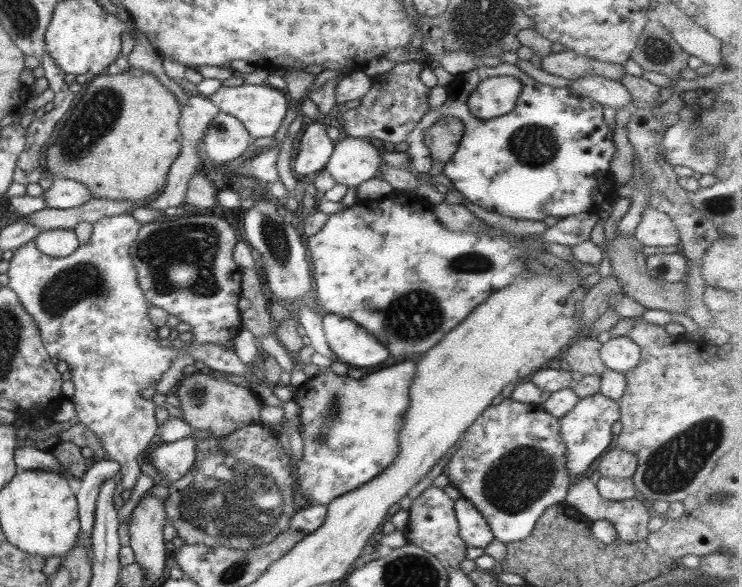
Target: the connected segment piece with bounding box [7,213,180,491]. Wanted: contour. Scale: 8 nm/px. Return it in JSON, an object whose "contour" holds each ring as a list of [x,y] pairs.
{"contour":[[[122,214],[118,216],[103,217],[100,221],[93,225],[92,238],[90,242],[81,244],[70,256],[66,258],[49,258],[40,253],[40,250],[36,247],[36,240],[22,245],[22,247],[14,251],[14,258],[10,260],[10,269],[8,270],[8,286],[11,290],[14,290],[19,296],[20,302],[24,305],[26,312],[32,316],[37,322],[38,328],[41,332],[42,344],[48,352],[48,355],[52,358],[57,358],[68,364],[69,371],[72,374],[71,380],[74,384],[75,393],[71,398],[71,402],[74,403],[77,417],[82,424],[85,424],[98,438],[100,438],[100,444],[106,452],[105,458],[108,460],[115,460],[121,466],[122,473],[122,489],[132,490],[137,484],[138,476],[141,474],[140,465],[138,463],[138,456],[145,456],[146,450],[152,447],[152,438],[159,432],[159,425],[156,416],[154,415],[154,409],[157,407],[152,399],[142,398],[141,392],[146,388],[150,388],[152,384],[160,382],[162,375],[170,368],[170,365],[174,362],[174,359],[180,355],[180,349],[174,350],[170,348],[162,348],[160,346],[160,338],[158,338],[159,329],[150,321],[148,315],[148,308],[151,304],[145,297],[145,294],[140,289],[136,278],[136,270],[134,270],[133,260],[130,256],[130,248],[137,240],[142,225],[139,224],[132,216],[132,214]]]}

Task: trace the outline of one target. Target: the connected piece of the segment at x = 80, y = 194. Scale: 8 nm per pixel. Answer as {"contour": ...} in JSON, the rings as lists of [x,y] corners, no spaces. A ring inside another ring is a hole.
{"contour":[[[46,174],[52,181],[48,191],[44,191],[46,207],[56,210],[66,210],[67,208],[78,207],[93,198],[91,190],[81,182],[66,177]]]}

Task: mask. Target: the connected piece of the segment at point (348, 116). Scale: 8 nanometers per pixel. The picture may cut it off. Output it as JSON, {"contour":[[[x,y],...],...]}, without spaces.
{"contour":[[[404,60],[387,75],[373,78],[371,89],[362,97],[361,104],[355,109],[346,108],[337,114],[339,128],[344,129],[348,137],[376,138],[388,146],[404,142],[420,119],[429,111],[430,88],[424,86],[419,77],[422,69],[422,65],[418,62]]]}

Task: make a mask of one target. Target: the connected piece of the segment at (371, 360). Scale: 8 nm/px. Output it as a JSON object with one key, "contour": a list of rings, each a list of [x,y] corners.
{"contour":[[[323,312],[323,331],[336,358],[349,366],[370,368],[382,364],[390,356],[376,336],[351,318]]]}

